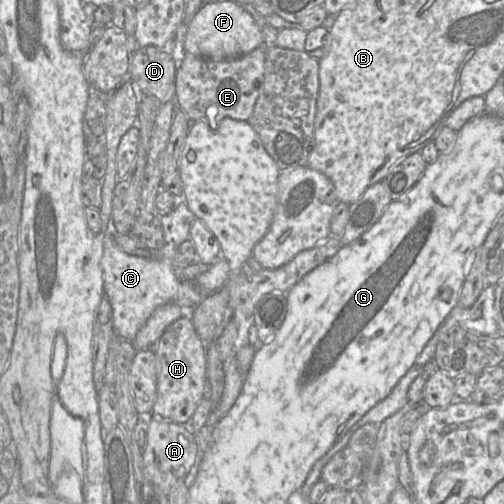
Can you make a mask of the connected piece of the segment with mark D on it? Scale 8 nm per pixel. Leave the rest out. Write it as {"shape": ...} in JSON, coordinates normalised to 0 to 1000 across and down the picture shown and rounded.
{"shape":[[[284,93],[260,105],[254,157],[321,204],[347,200],[351,133],[339,105]]]}

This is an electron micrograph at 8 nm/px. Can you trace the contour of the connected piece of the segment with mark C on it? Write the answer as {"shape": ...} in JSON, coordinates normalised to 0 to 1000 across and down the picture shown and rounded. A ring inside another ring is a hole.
{"shape":[[[371,403],[357,405],[331,427],[317,431],[325,486],[313,510],[290,512],[260,506],[240,496],[222,466],[206,468],[206,498],[198,528],[204,540],[206,579],[224,623],[224,649],[242,671],[264,675],[306,615],[331,599],[345,599],[371,619],[399,601],[405,589],[440,571],[458,548],[450,518],[437,508],[385,558],[357,558],[345,540],[343,506],[353,488],[375,474],[377,450],[389,429]]]}

